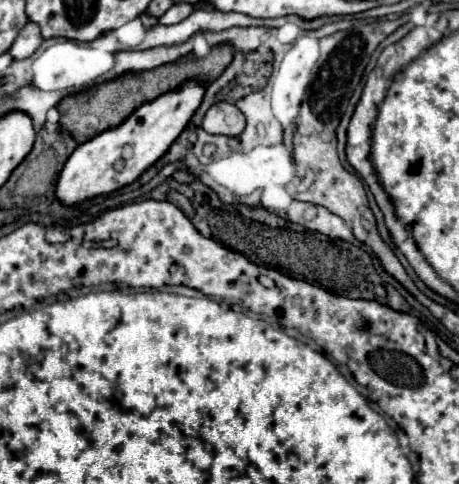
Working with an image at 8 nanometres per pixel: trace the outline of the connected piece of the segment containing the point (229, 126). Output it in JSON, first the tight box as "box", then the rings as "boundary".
{"box":[202,102,246,136],"boundary":[[[228,102],[214,104],[202,122],[202,128],[208,134],[220,134],[220,136],[240,136],[242,130],[246,128],[244,114]]]}

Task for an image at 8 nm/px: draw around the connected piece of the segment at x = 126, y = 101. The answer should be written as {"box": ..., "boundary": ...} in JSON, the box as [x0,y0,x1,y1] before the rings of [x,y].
{"box":[58,44,234,144],"boundary":[[[220,44],[220,46],[214,46],[212,52],[204,58],[186,56],[186,58],[182,58],[174,64],[164,64],[164,66],[158,66],[154,70],[140,72],[140,74],[124,74],[116,80],[104,82],[104,84],[98,86],[96,94],[68,96],[58,106],[58,110],[60,110],[60,128],[62,128],[62,132],[68,132],[78,144],[84,144],[86,140],[94,138],[96,134],[120,126],[136,108],[140,108],[146,102],[152,102],[154,98],[158,98],[164,92],[178,90],[178,86],[186,84],[190,80],[196,80],[202,86],[210,84],[232,62],[232,56],[234,56],[234,48],[230,44]]]}

